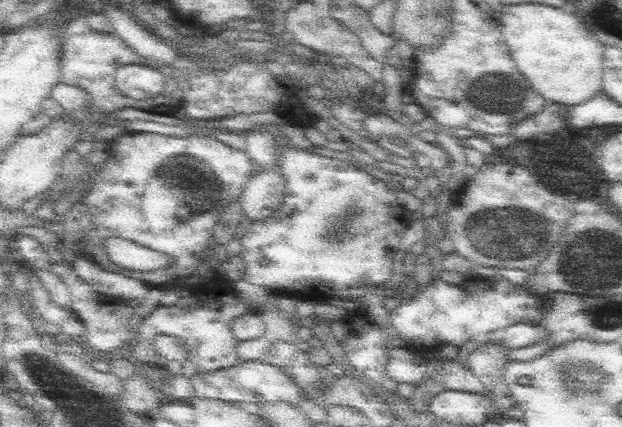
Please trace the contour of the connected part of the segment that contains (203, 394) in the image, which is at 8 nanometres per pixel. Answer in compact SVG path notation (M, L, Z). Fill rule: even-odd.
M266 356L259 360L244 360L234 366L204 374L196 373L191 378L195 396L198 398L212 398L224 402L276 402L286 401L297 405L305 400L304 393L287 370L276 368L267 362Z

